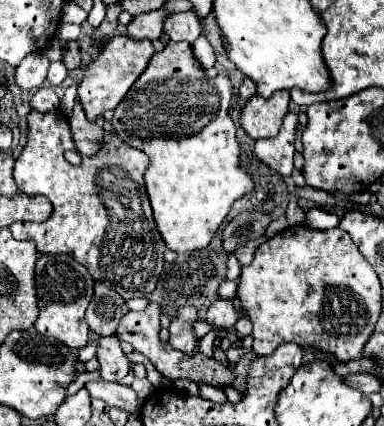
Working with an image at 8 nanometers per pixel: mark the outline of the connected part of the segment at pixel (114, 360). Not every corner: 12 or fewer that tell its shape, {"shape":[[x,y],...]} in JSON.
{"shape":[[93,335],[103,381],[121,381],[131,363],[119,339]]}

